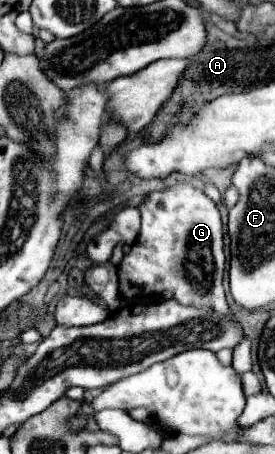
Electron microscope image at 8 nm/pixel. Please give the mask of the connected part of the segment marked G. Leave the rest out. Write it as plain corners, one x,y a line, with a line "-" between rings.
188,183
150,193
140,205
142,229
132,245
132,251
124,255
118,277
120,295
134,297
138,293
162,293
170,289
174,299
182,305
210,307
218,313
228,313
228,303
222,287
224,273
224,245
222,245
222,221
218,207
200,189

